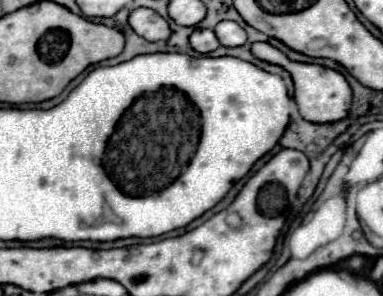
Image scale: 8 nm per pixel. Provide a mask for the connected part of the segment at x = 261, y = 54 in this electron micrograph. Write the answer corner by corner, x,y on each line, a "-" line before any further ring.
256,42
256,44
252,44
252,54
258,60
270,62
270,64
278,64
284,70
290,72
294,88
296,88
294,100
296,100
298,110
300,110
300,114
302,114
304,120
318,122
318,124
328,124
328,122
338,122
338,120
342,120
342,118
348,116
350,102
352,102
352,90
350,90
346,78
340,72
336,72
332,68
324,68
320,64
292,62
280,50
276,50
274,46
270,46
268,42

